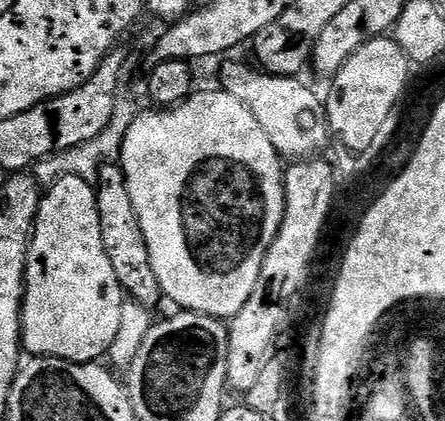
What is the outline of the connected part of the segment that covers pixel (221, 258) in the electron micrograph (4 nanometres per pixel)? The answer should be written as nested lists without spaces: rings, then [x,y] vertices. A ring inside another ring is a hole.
[[[196,90],[172,108],[133,115],[118,163],[126,174],[126,190],[130,190],[161,293],[169,296],[177,309],[228,322],[254,294],[262,262],[282,226],[286,168],[258,126],[258,118],[238,98],[215,91]]]

